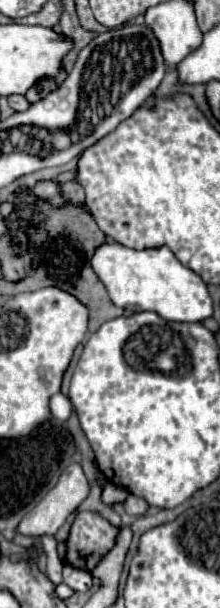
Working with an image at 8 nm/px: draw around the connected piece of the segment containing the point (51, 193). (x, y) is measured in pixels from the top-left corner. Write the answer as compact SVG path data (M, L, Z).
M40 180L40 182L36 182L36 186L30 192L34 196L46 200L54 208L64 208L68 204L68 200L62 192L62 184L58 180Z

